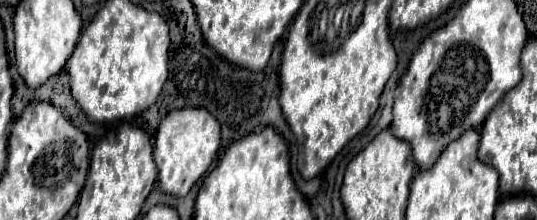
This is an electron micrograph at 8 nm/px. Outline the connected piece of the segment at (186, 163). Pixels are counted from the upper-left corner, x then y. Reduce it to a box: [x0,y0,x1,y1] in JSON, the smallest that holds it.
[155,107,221,197]

